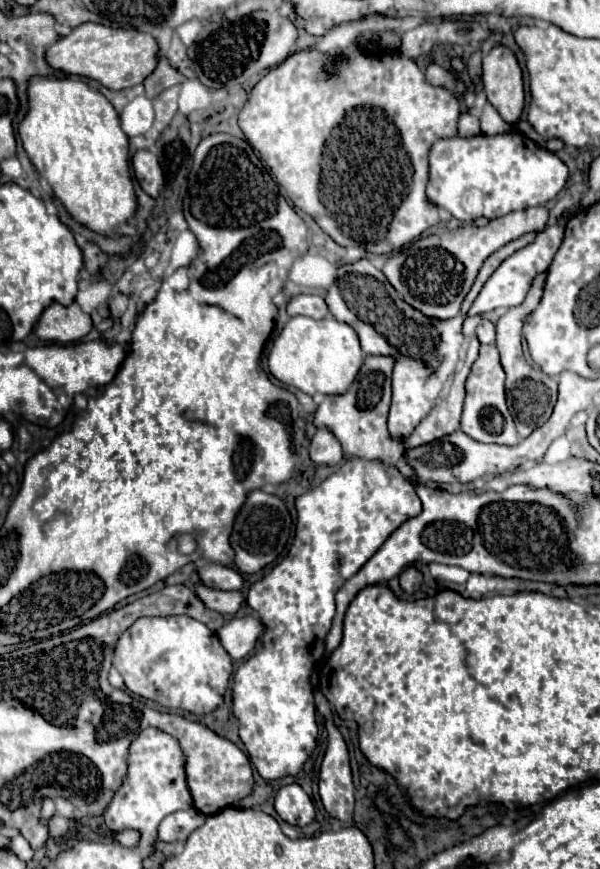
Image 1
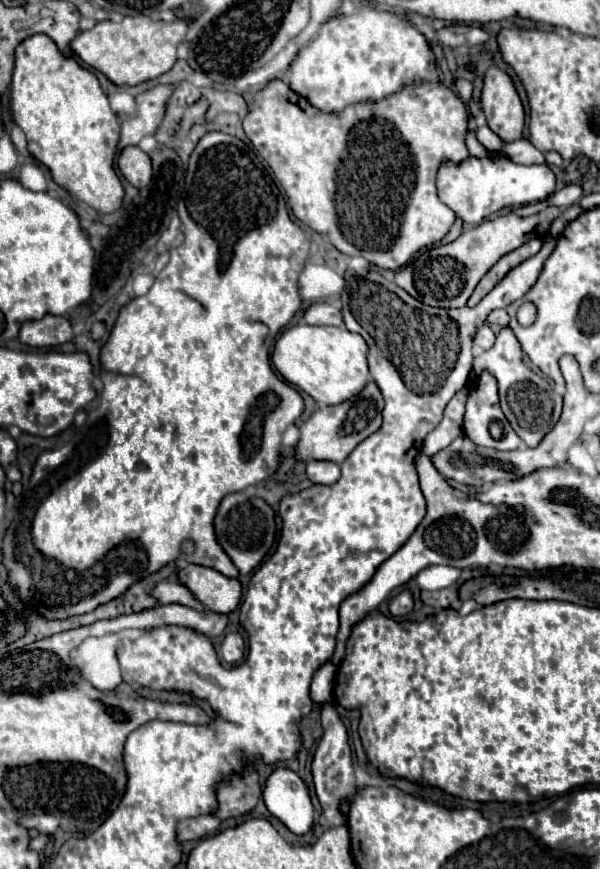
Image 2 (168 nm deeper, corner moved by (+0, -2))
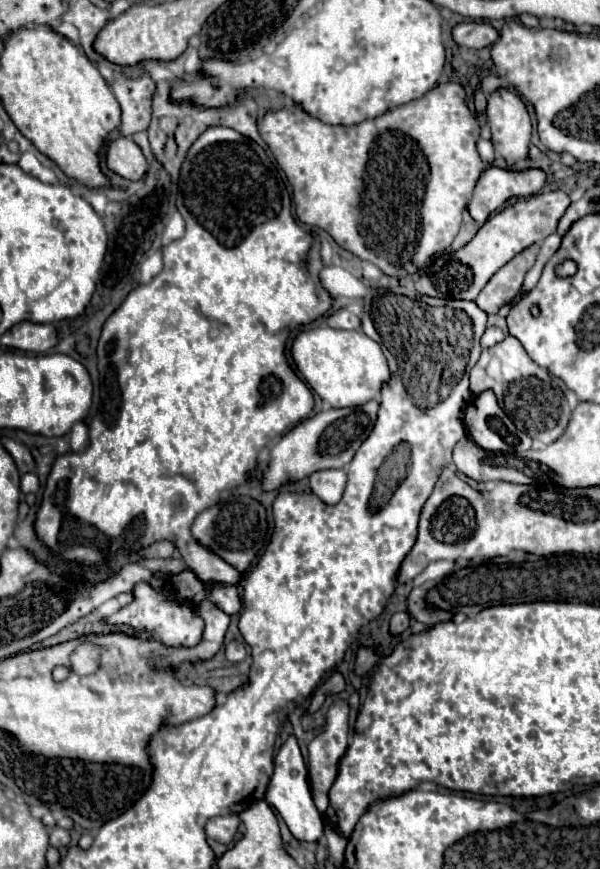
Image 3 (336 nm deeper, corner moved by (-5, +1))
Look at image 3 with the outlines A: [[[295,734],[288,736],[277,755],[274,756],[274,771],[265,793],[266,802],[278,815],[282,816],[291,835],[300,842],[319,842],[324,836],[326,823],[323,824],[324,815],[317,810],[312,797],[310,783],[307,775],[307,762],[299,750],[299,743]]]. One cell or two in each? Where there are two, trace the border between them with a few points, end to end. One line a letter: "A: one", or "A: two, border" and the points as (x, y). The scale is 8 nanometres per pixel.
A: one

